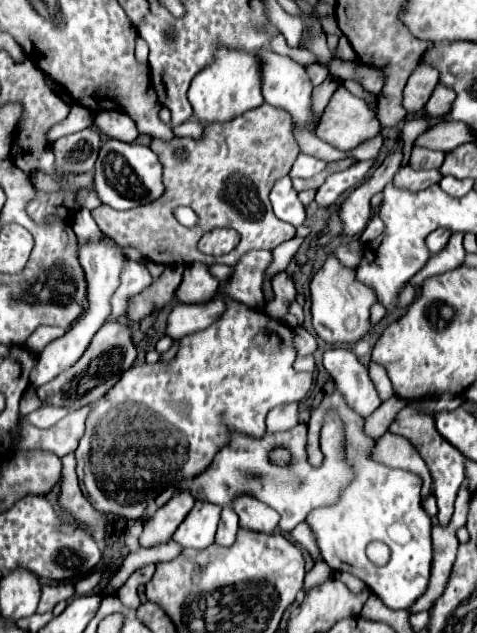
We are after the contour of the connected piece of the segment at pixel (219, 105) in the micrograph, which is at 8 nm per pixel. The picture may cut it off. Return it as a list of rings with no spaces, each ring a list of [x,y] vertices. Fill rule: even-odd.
[[[217,45],[213,61],[203,67],[191,81],[189,101],[195,109],[195,117],[201,123],[229,121],[253,107],[259,107],[265,99],[261,93],[263,87],[263,61],[257,51],[243,51],[227,45]]]

